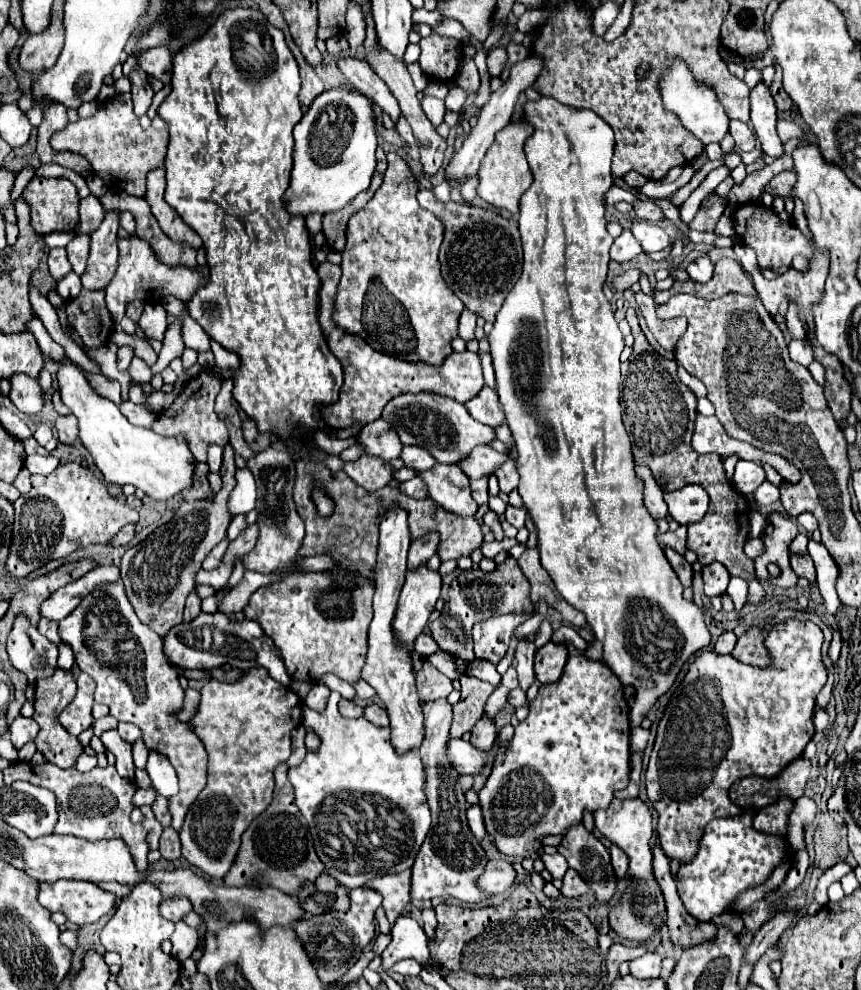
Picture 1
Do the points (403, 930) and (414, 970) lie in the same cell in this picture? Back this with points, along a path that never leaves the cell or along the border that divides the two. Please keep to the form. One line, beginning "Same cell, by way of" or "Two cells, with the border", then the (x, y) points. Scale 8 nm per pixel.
Two cells, with the border (392, 969), (393, 965), (395, 965), (398, 961), (407, 958), (415, 959), (422, 967)

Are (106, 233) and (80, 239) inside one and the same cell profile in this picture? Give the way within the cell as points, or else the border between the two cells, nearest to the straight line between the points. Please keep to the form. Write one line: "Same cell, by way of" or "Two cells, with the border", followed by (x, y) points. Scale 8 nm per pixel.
Two cells, with the border (80, 277), (83, 275), (83, 272), (85, 271), (86, 263), (89, 257), (90, 235)

